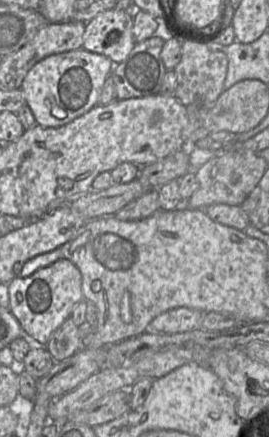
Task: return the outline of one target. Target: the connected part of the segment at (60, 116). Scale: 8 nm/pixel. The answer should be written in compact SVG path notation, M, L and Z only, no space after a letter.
M82 47L45 57L25 76L21 91L36 123L41 127L61 127L97 106L106 78L114 63L108 57Z

